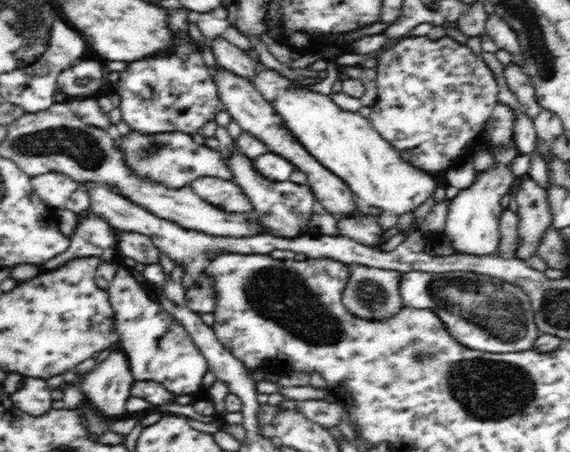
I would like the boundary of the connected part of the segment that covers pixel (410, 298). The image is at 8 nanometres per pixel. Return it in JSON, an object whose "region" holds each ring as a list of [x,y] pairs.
{"region":[[[407,272],[402,274],[399,292],[405,307],[429,309],[439,315],[449,333],[463,346],[474,351],[501,354],[523,352],[533,348],[542,334],[534,321],[534,312],[526,292],[511,283],[473,272],[429,273]]]}

